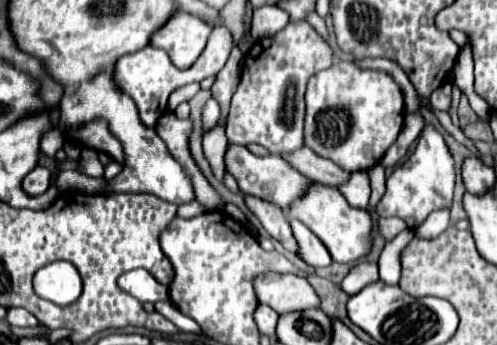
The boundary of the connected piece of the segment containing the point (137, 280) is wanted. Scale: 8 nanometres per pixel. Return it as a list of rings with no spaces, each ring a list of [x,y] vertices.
[[[145,269],[127,271],[127,273],[123,273],[119,277],[117,283],[119,283],[119,287],[123,291],[131,293],[141,303],[145,303],[145,301],[157,303],[157,301],[165,301],[167,299],[167,287],[157,283]]]

